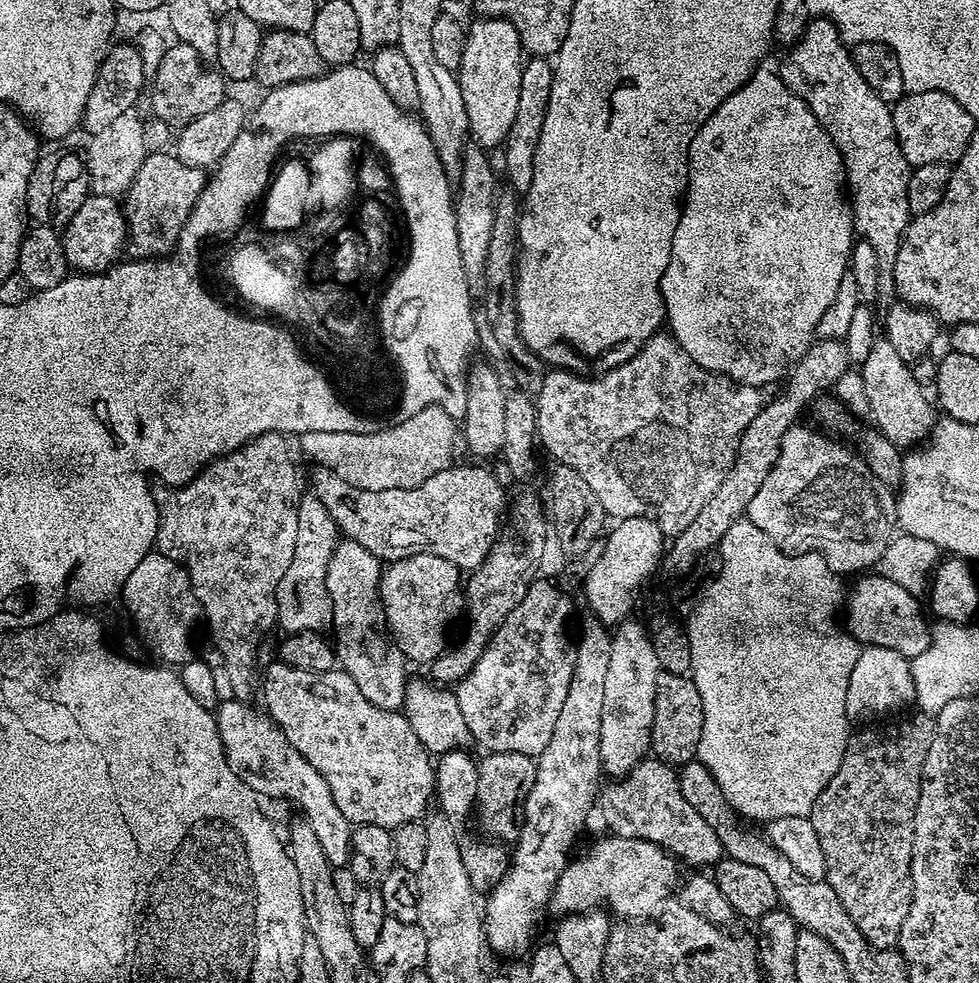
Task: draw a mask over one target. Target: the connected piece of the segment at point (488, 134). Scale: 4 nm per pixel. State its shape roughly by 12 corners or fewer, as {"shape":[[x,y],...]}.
{"shape":[[477,19],[458,79],[471,139],[499,149],[518,115],[526,53]]}

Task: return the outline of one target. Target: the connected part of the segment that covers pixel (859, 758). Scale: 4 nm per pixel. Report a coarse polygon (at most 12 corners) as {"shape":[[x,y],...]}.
{"shape":[[933,715],[853,733],[810,813],[866,942],[910,914]]}

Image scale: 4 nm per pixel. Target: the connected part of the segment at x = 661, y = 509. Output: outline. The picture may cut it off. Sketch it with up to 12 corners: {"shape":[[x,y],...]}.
{"shape":[[670,334],[545,375],[536,434],[609,517],[675,538],[761,389]]}

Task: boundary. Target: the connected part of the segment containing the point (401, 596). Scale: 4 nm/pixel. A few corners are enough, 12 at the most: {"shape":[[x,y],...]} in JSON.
{"shape":[[413,552],[380,574],[405,661],[431,665],[462,604],[462,572]]}

